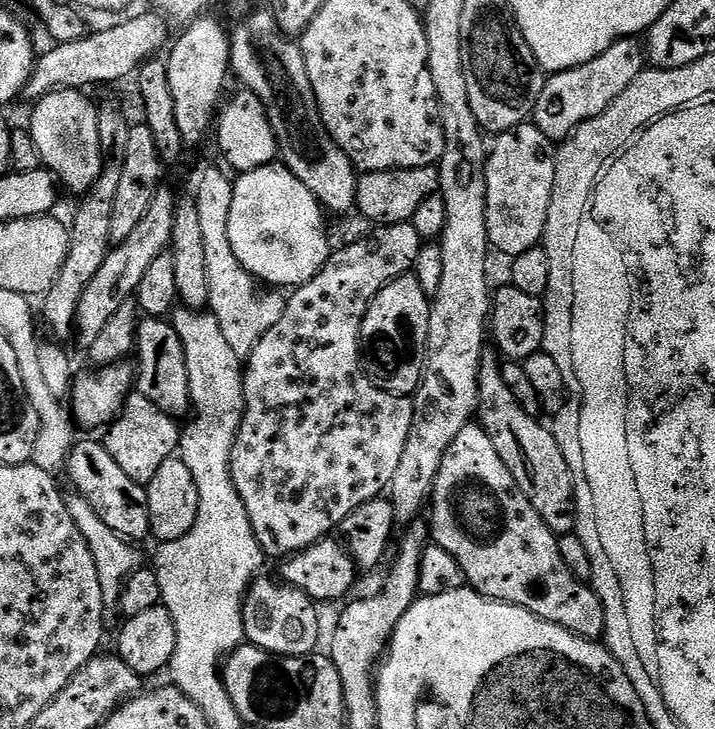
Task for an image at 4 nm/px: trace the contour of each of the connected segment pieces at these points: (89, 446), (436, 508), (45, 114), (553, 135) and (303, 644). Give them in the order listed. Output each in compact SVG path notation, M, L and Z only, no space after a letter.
M81 439L74 444L67 459L66 473L72 479L75 495L86 498L94 506L94 514L110 526L119 536L129 542L140 542L150 532L150 512L148 510L148 489L145 485L134 482L134 478L122 471L122 466L110 458L108 449L99 439Z
M469 422L450 442L434 478L430 512L431 508L431 543L442 546L456 559L473 592L481 592L489 600L516 604L587 640L603 637L602 602L589 585L570 574L562 554L558 554L557 533L549 530L538 510L530 506L479 423Z
M61 88L35 101L30 131L34 146L40 155L41 165L51 172L61 185L72 192L87 194L96 185L100 173L100 143L98 142L97 105L87 100L83 91Z
M639 39L619 40L610 50L598 54L590 62L565 72L553 72L544 81L542 94L538 94L538 102L534 113L534 123L546 138L553 142L563 142L571 136L572 131L582 122L590 118L598 118L638 74L646 70L646 48Z
M279 579L253 580L252 587L244 597L244 635L247 643L256 644L273 652L276 656L306 656L317 651L316 643L320 640L320 616L316 613L317 605L302 590L292 588Z

